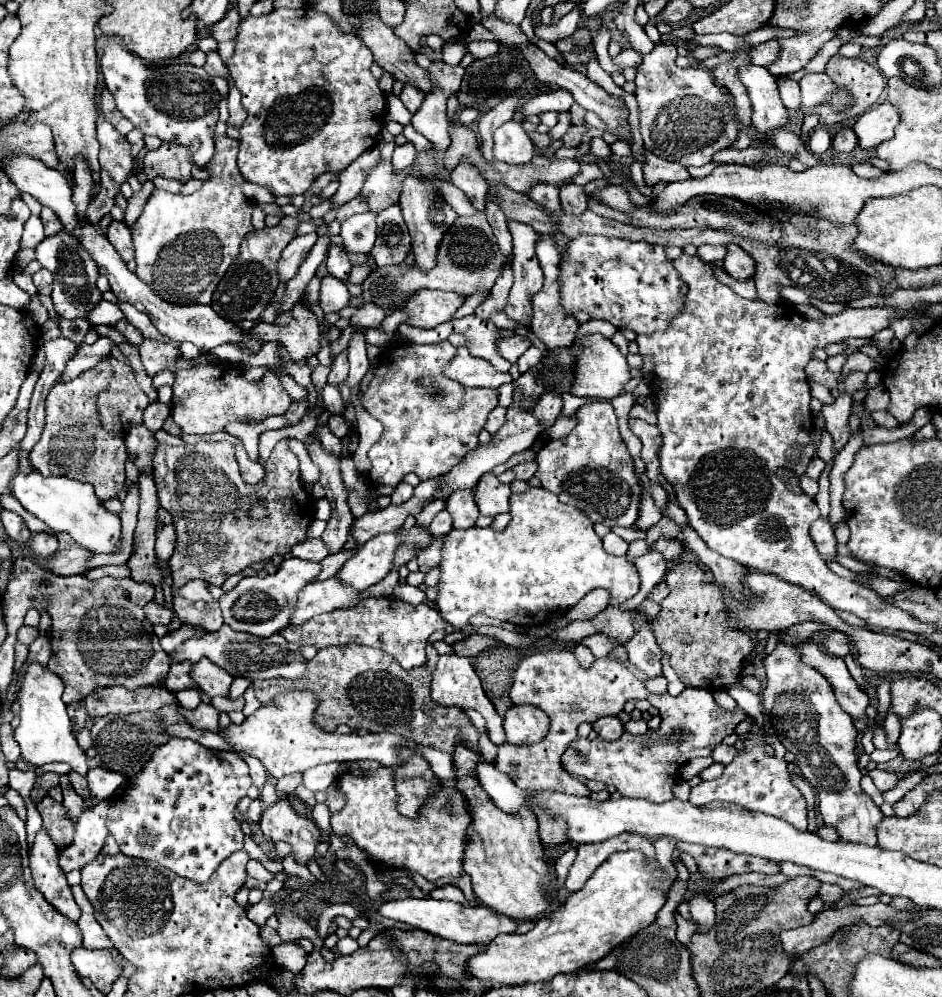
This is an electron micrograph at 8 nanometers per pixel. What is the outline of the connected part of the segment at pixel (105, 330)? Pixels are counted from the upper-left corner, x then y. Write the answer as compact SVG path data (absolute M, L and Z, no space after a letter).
M94 326L94 332L96 332L98 336L109 337L117 345L122 344L122 342L126 340L126 338L124 338L124 336L122 336L115 327L111 326Z

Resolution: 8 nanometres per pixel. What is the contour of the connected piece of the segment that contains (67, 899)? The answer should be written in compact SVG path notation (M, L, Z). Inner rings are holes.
M40 830L34 844L28 846L28 856L34 886L60 914L76 922L80 916L80 908L76 906L66 876L58 866L58 848L44 830Z

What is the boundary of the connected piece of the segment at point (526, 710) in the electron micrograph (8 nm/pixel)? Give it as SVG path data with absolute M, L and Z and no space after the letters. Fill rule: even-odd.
M512 706L504 716L510 744L534 744L548 734L548 716L536 706Z

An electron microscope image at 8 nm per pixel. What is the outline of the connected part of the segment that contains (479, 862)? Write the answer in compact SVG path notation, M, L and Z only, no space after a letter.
M456 744L456 788L468 798L472 814L472 840L466 846L464 872L472 878L472 890L480 904L514 920L536 920L552 904L552 900L548 898L548 886L552 884L552 876L544 858L544 846L538 834L538 820L526 808L520 810L520 814L512 816L492 804L492 800L486 796L486 792L482 792L478 780L474 778L474 770L480 760L480 754Z

